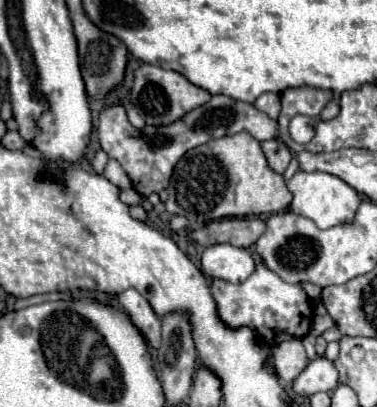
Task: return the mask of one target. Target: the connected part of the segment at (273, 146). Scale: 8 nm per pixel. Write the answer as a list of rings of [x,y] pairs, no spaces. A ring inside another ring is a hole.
[[[269,139],[269,141],[263,141],[261,147],[271,169],[277,173],[283,173],[291,161],[291,151],[287,149],[287,145],[283,145],[283,141],[279,139]]]

